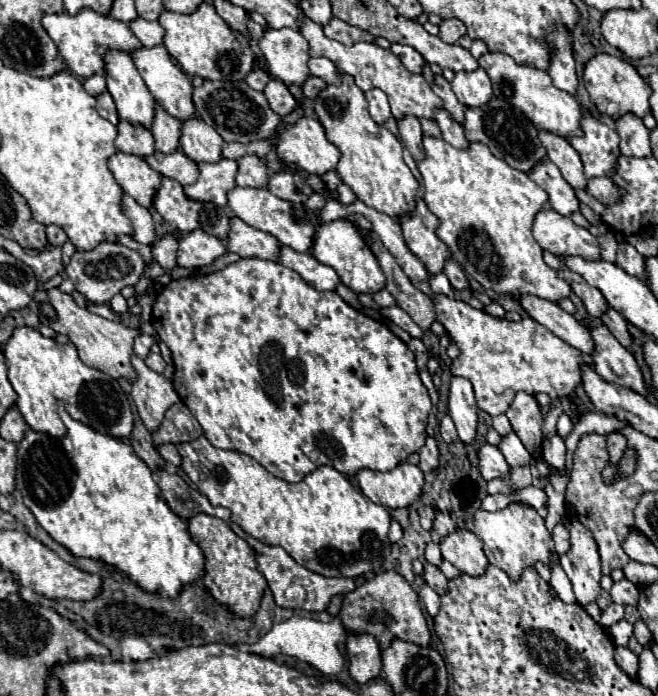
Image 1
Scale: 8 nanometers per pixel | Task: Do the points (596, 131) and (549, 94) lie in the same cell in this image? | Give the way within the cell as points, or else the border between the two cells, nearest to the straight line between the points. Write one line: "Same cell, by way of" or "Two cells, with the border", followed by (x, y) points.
Two cells, with the border (569, 139), (573, 138), (574, 136), (579, 136), (581, 135), (581, 133), (583, 133), (581, 121), (583, 120), (583, 115), (585, 113)

